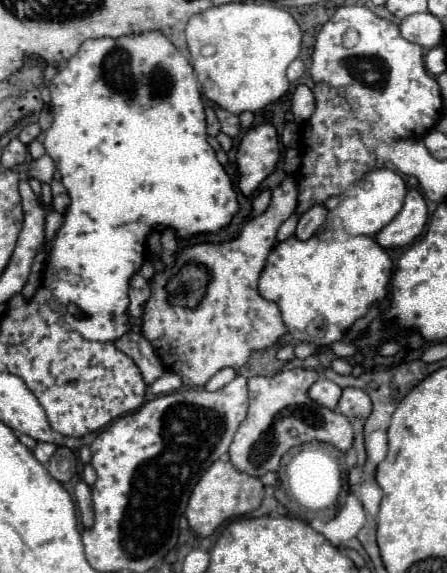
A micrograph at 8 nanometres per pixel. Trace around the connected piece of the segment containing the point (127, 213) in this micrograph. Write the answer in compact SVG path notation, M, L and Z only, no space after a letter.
M149 30L143 34L127 34L127 36L119 36L119 38L95 38L95 40L83 42L79 52L71 60L64 61L57 66L57 76L51 80L49 90L51 90L50 107L53 122L51 128L45 132L43 144L45 144L47 154L53 158L57 170L61 172L61 182L69 192L71 204L64 214L63 226L59 228L59 232L53 240L53 246L49 252L49 262L47 262L47 272L45 272L47 276L45 276L43 286L47 286L53 292L55 300L61 306L75 304L81 308L81 312L83 312L81 318L69 316L63 308L63 318L69 328L77 330L87 340L113 342L129 330L129 322L127 322L127 314L125 314L127 306L129 306L127 288L129 288L131 276L141 270L143 250L145 250L143 242L145 242L147 234L151 230L163 230L163 228L173 228L177 232L177 236L183 236L183 238L199 234L199 232L217 232L219 228L229 224L231 218L235 216L235 212L239 208L237 192L233 190L231 178L227 176L223 166L217 162L215 150L207 144L205 108L203 108L203 100L201 100L201 92L197 86L193 66L189 64L189 58L183 52L179 52L175 48L175 44L169 42L169 38L161 30Z

